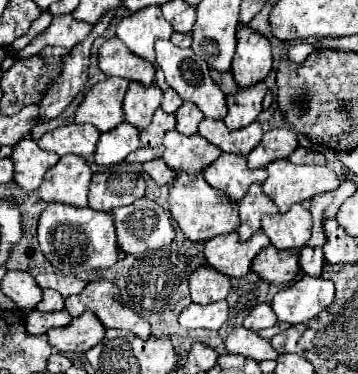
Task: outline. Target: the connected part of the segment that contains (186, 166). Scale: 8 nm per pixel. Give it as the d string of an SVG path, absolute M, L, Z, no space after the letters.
M177 130L165 134L163 146L165 146L163 162L171 166L171 170L175 172L191 174L191 178L203 174L203 170L223 154L217 146L209 144L199 134L183 136Z

